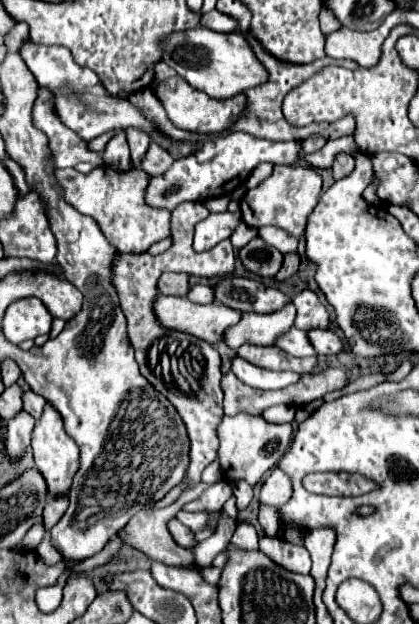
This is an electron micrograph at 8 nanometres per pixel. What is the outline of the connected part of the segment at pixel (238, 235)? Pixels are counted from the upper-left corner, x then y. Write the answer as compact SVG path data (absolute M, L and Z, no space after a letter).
M241 223L239 229L233 231L233 235L231 235L231 244L235 247L235 251L239 251L241 247L245 247L245 245L247 245L253 237L257 237L257 235L257 229L249 227L249 225L245 225L245 223Z

